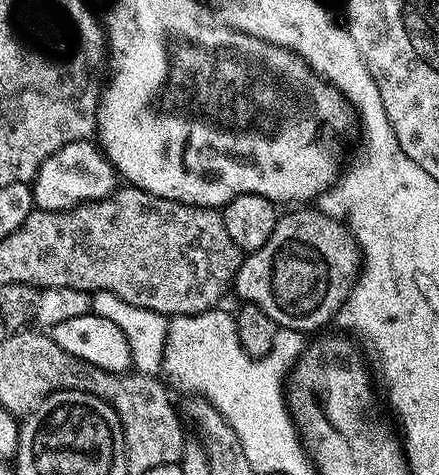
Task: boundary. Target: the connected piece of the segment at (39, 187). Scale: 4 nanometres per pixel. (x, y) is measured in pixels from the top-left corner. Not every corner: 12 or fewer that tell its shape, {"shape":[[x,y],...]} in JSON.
{"shape":[[93,139],[44,158],[34,208],[63,212],[110,196],[117,169]]}

